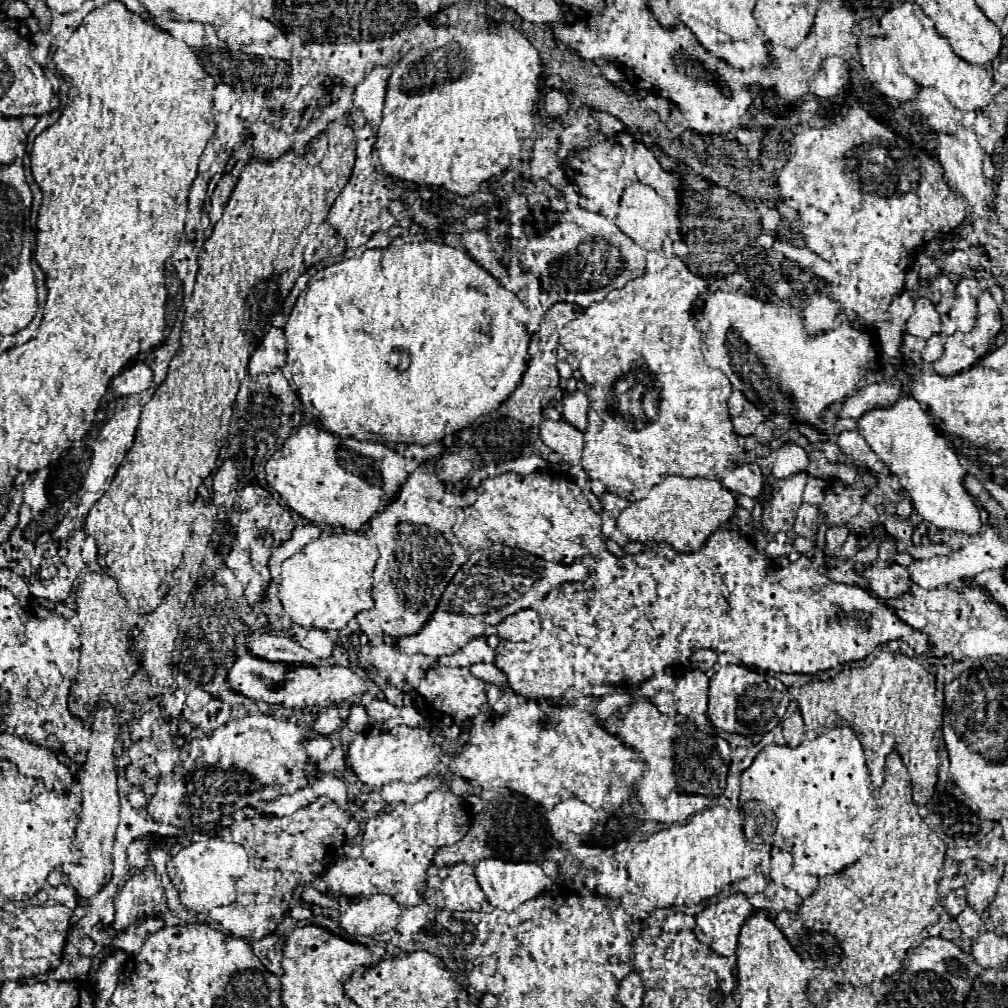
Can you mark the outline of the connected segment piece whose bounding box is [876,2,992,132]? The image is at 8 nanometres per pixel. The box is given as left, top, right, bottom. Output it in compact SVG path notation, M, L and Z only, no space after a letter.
M912 2L896 4L890 10L878 12L877 18L878 34L884 34L894 44L902 72L910 76L916 82L916 86L930 86L940 90L954 108L960 108L962 112L960 126L970 128L974 132L972 126L976 122L976 112L973 110L986 110L986 106L990 104L988 90L992 86L992 80L988 72L982 66L972 66L956 58L950 50L950 44L936 34L934 22L928 16L924 16L918 4Z

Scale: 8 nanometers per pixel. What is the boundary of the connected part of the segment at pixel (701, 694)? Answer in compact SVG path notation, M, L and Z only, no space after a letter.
M690 672L676 680L676 688L672 690L672 702L680 716L696 718L706 712L706 684L708 678L704 672Z

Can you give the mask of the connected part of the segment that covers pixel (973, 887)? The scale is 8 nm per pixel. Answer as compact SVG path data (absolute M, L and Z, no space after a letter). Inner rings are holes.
M982 874L966 888L966 900L976 912L986 912L996 898L996 888L998 878L994 874Z

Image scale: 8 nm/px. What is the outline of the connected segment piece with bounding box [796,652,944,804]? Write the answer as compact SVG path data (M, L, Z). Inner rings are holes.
M880 652L864 666L846 666L832 680L806 682L796 696L796 706L804 720L804 738L812 738L828 728L852 728L862 740L874 786L884 782L886 754L898 752L910 774L914 804L926 804L934 794L940 765L938 751L944 746L944 704L936 699L934 684L934 674L918 658L902 652Z

